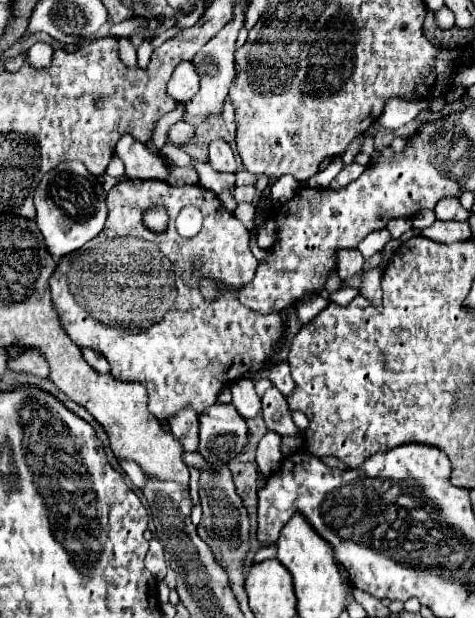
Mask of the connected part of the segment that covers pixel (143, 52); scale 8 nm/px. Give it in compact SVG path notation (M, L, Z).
M155 35L145 37L143 43L137 47L137 57L139 57L139 65L141 65L141 67L147 67L147 63L149 63L149 57L151 57L151 53L153 53L153 45L151 45L153 39L155 39Z

